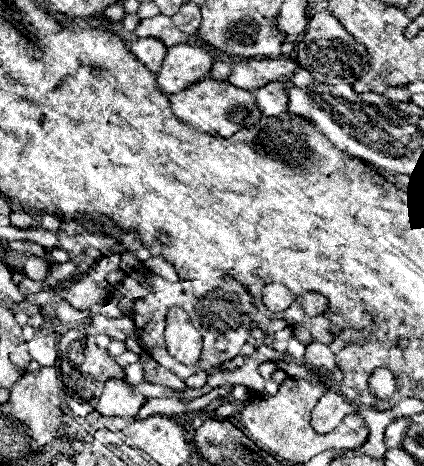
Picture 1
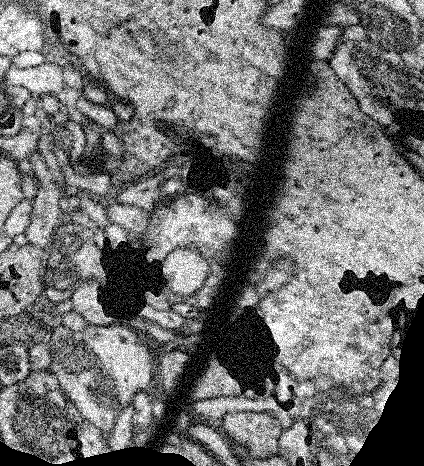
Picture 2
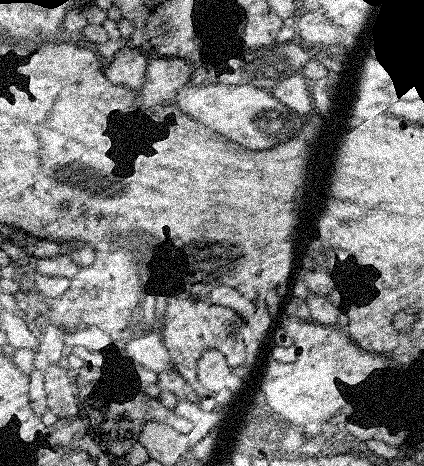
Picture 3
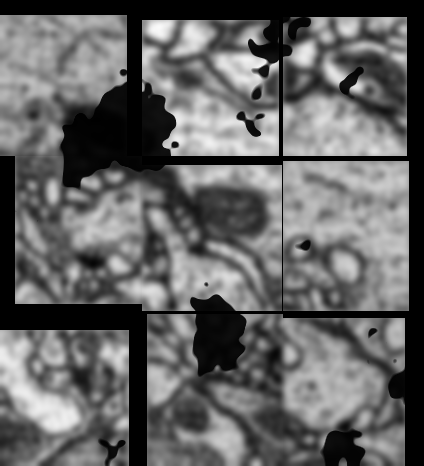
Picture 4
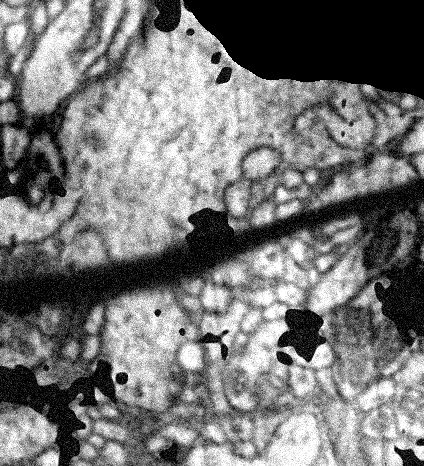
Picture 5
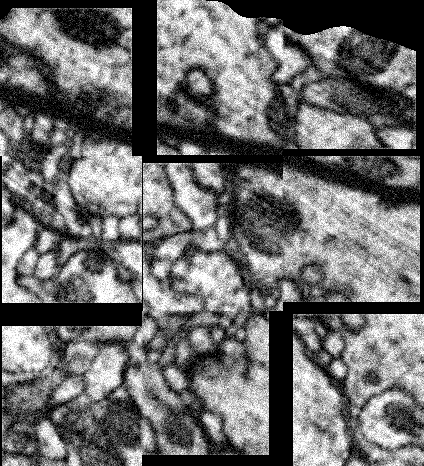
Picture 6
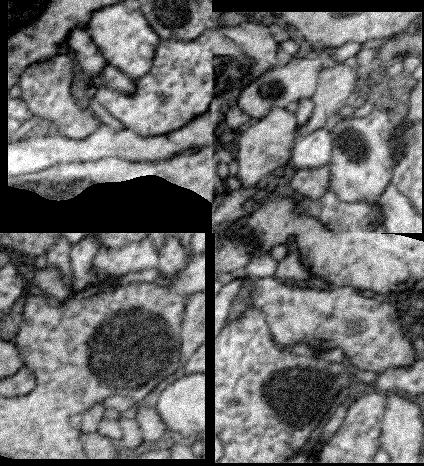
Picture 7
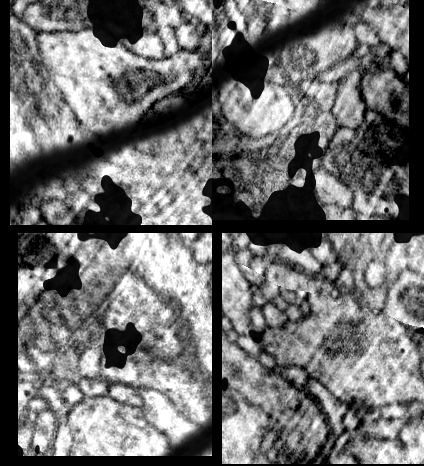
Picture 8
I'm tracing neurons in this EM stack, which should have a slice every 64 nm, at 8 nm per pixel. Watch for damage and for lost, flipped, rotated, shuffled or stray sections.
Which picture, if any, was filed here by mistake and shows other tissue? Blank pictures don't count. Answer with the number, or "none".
7

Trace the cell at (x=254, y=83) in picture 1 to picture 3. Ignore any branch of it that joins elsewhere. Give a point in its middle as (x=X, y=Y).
(x=258, y=70)

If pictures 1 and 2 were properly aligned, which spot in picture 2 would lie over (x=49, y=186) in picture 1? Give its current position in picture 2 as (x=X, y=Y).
(x=126, y=75)

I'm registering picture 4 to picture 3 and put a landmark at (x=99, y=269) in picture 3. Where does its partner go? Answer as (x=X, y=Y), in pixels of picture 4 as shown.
(x=125, y=192)

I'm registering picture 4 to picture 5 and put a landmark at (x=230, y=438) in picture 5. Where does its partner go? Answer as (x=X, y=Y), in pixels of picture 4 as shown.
(x=40, y=349)

